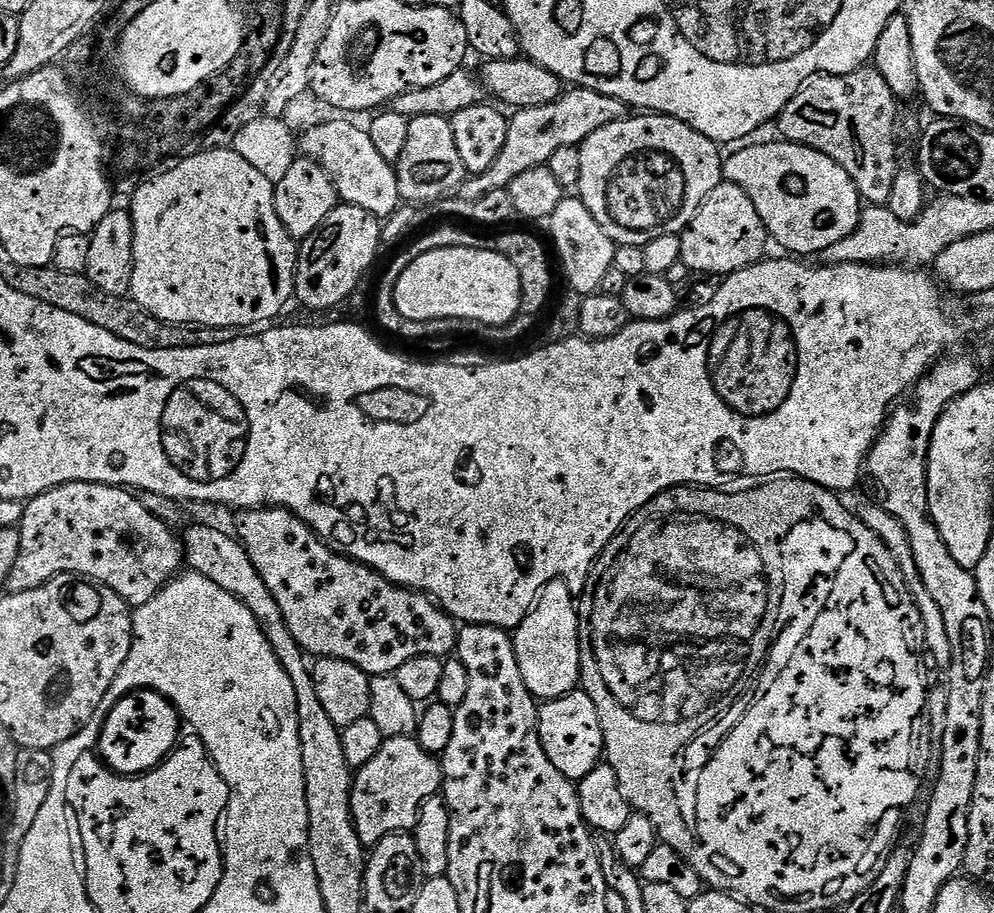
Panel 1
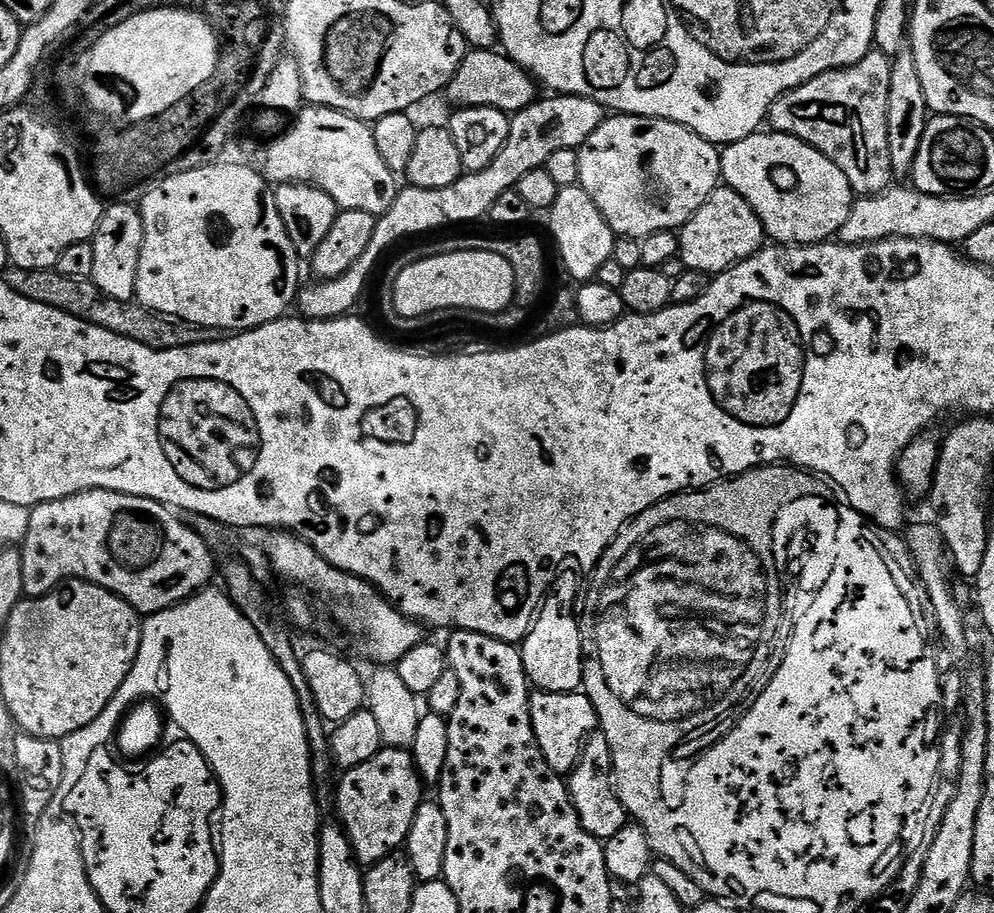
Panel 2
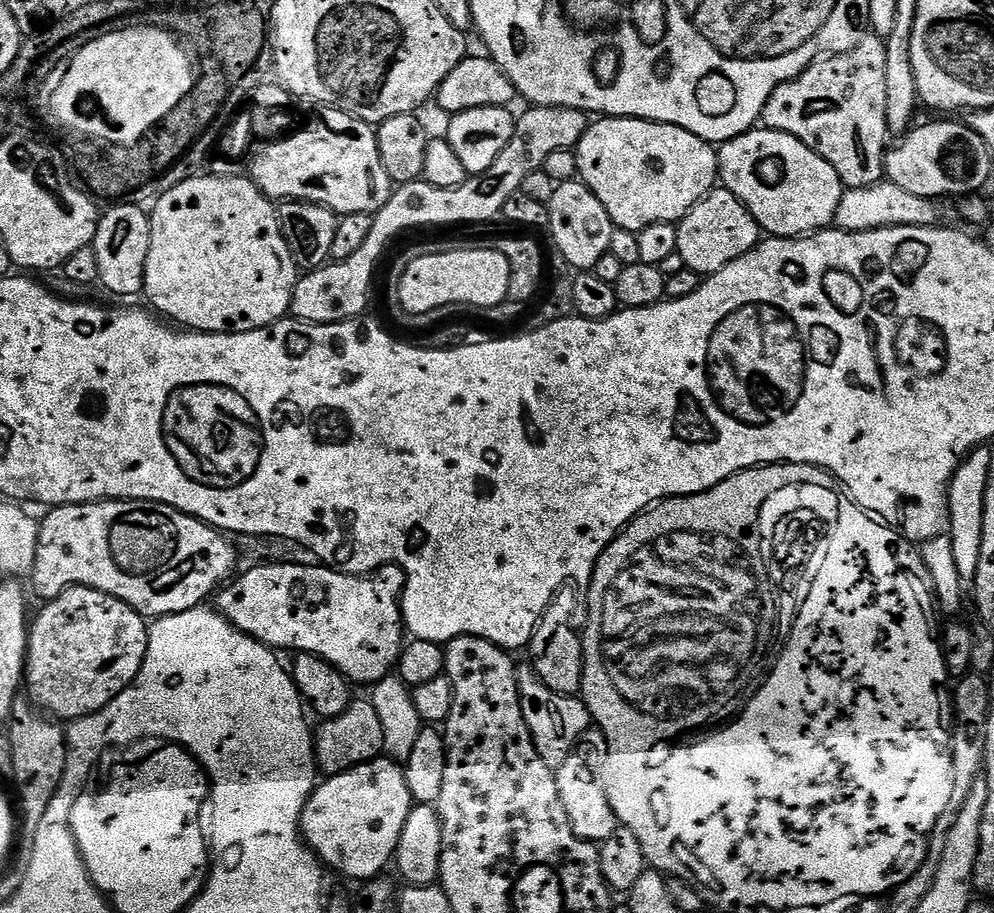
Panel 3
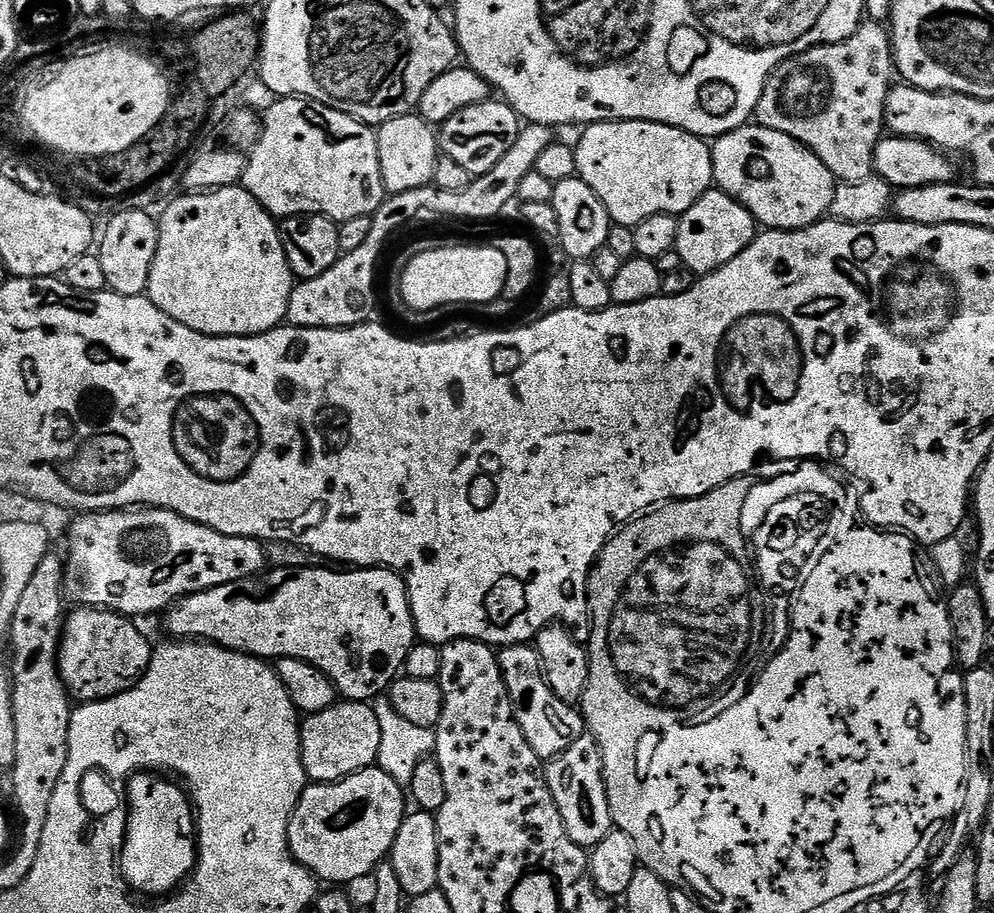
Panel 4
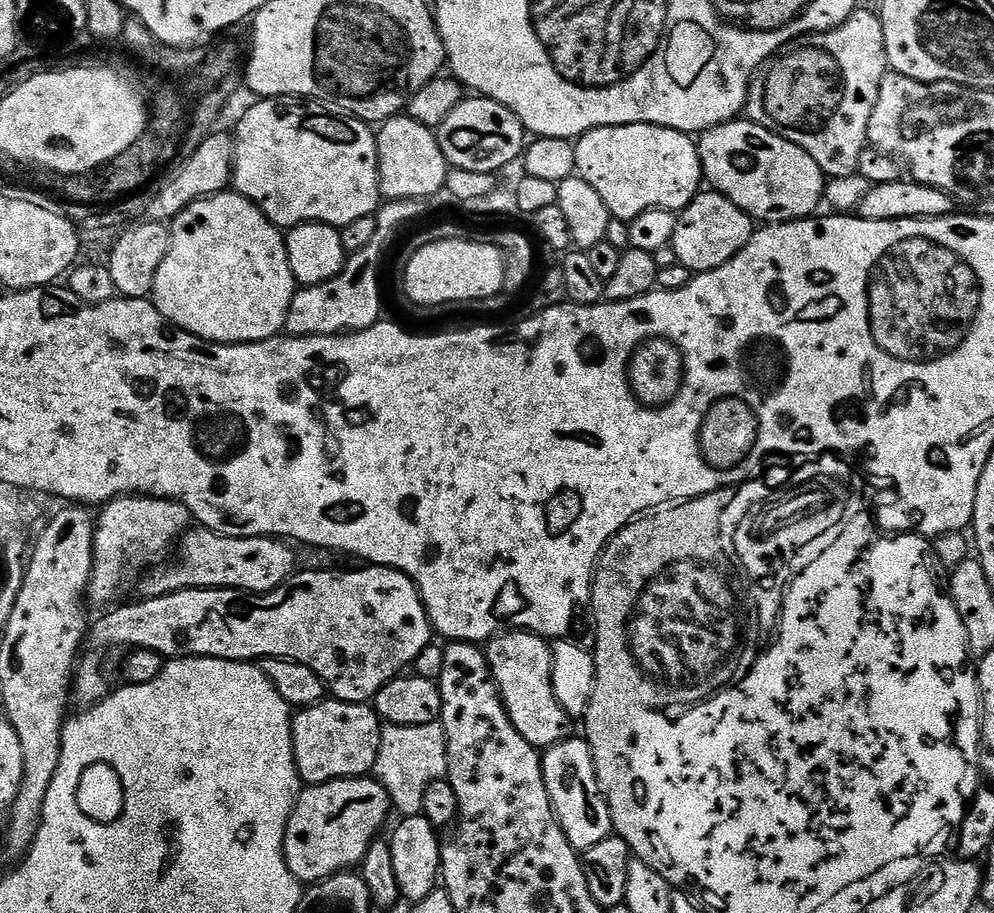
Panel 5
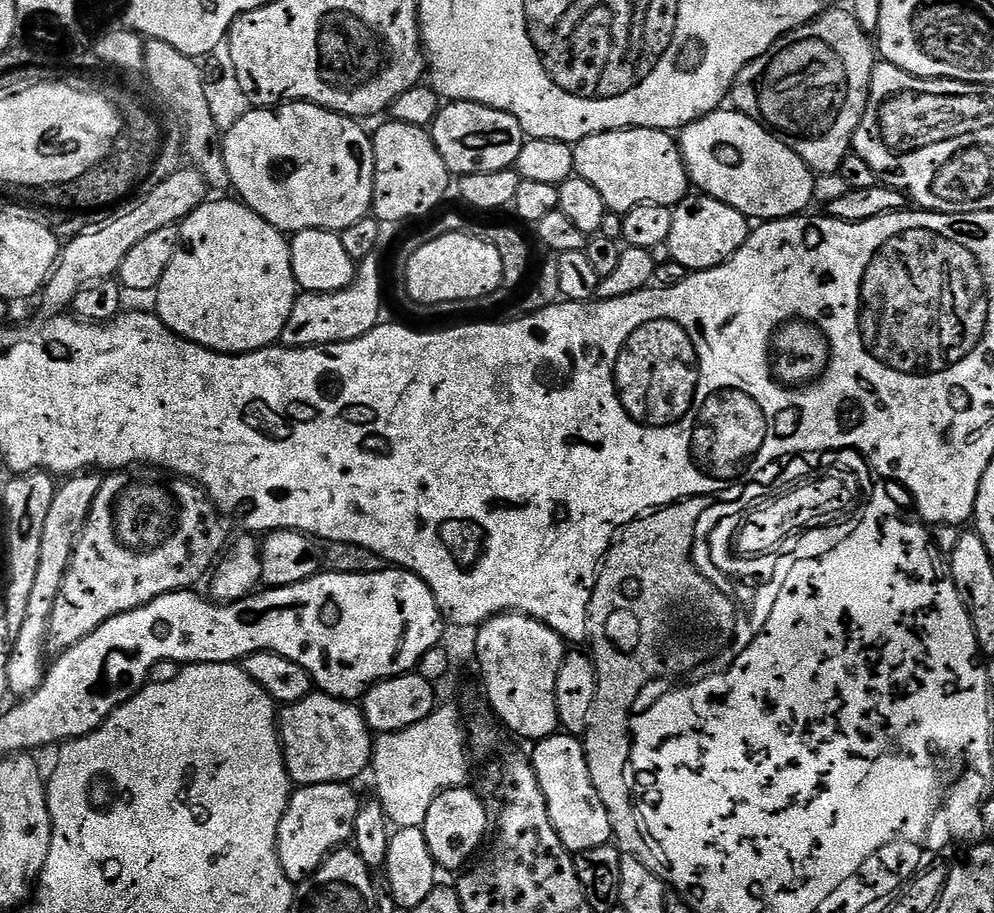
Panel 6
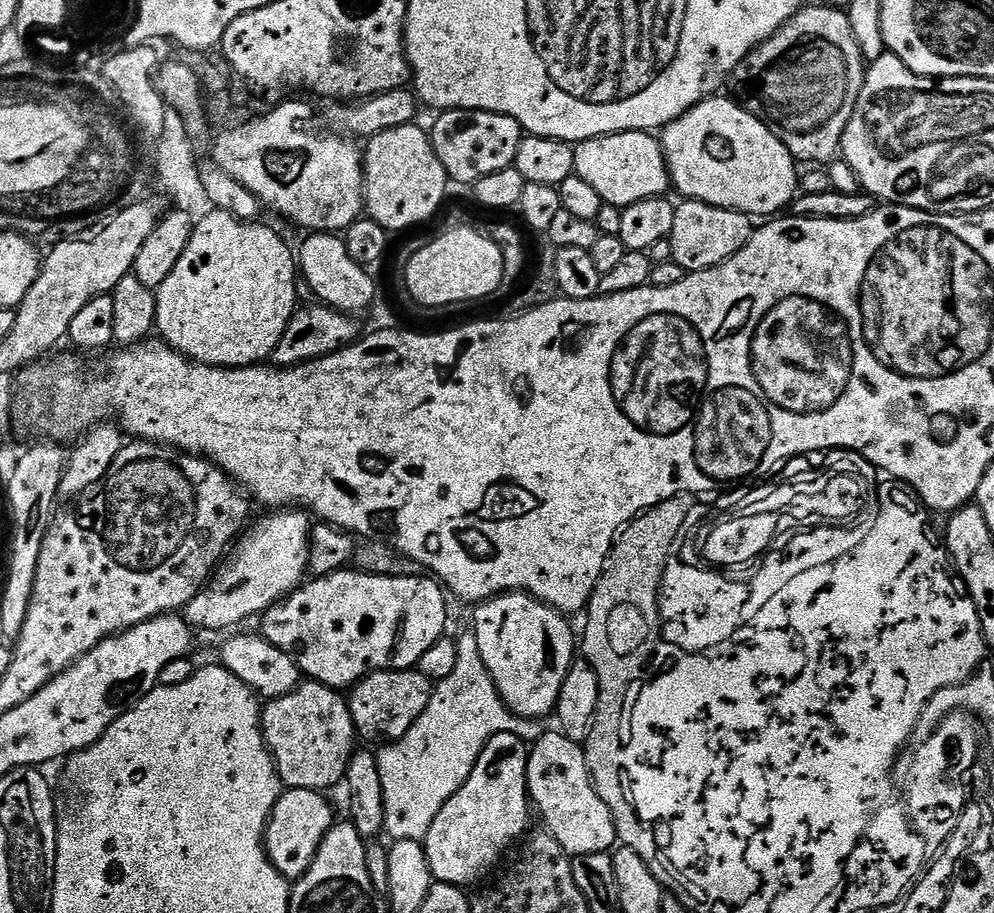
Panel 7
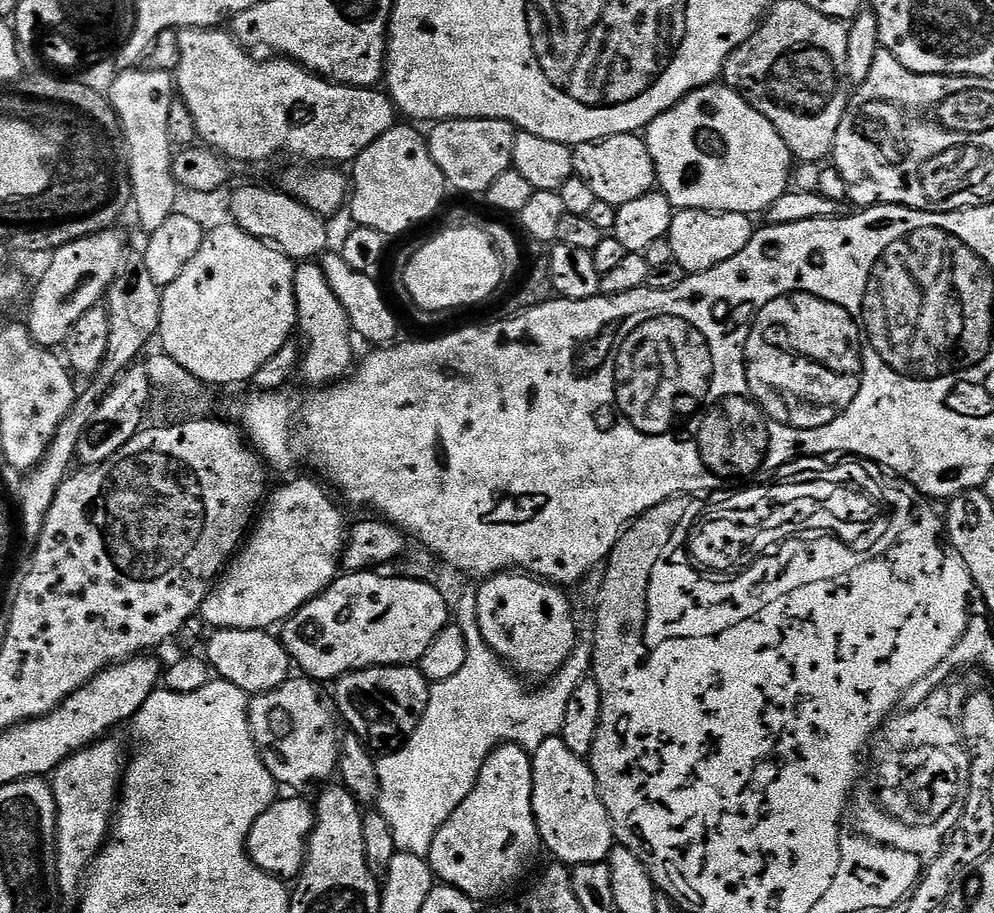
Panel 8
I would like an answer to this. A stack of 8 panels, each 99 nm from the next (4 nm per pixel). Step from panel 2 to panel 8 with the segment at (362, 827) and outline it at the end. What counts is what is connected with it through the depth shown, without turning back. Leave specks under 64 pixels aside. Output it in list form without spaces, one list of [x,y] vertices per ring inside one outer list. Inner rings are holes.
[[[277,798],[254,822],[248,835],[248,857],[263,872],[279,876],[285,882],[292,882],[304,868],[304,857],[308,855],[308,839],[316,825],[316,813],[311,803],[304,800]]]

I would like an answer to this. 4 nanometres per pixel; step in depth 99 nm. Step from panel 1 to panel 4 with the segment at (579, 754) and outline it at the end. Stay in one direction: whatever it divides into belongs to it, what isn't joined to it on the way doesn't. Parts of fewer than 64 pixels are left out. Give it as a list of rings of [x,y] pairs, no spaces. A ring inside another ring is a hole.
[[[531,643],[509,644],[499,649],[498,655],[516,721],[526,742],[530,742],[530,750],[534,750],[541,761],[555,760],[566,750],[570,750],[570,746],[574,746],[580,736],[585,735],[586,725],[581,709],[567,704],[565,700],[558,698],[558,694],[554,694],[554,690],[550,690],[540,655]]]

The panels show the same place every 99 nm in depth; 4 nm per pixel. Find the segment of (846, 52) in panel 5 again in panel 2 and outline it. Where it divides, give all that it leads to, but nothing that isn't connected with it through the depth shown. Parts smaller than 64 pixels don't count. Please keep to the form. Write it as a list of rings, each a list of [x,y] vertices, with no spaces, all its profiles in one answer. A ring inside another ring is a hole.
[[[867,52],[849,68],[824,72],[772,103],[767,123],[771,131],[797,136],[818,150],[850,182],[861,197],[878,196],[893,183],[890,150],[887,146],[887,98],[892,60],[885,52]]]

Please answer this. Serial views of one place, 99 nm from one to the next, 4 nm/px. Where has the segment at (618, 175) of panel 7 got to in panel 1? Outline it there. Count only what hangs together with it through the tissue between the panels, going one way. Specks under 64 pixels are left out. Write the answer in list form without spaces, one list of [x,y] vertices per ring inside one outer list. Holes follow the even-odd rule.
[[[632,114],[627,118],[614,122],[610,126],[602,126],[602,130],[594,130],[590,138],[586,138],[583,144],[579,145],[582,154],[582,178],[578,185],[578,199],[594,214],[594,222],[606,230],[606,234],[616,245],[638,246],[643,248],[645,244],[654,242],[654,238],[662,238],[662,234],[680,234],[687,228],[688,223],[694,218],[694,214],[706,202],[710,193],[722,183],[724,175],[724,160],[720,156],[721,149],[710,138],[698,134],[690,126],[682,121],[676,120],[673,116],[662,116],[659,114]]]

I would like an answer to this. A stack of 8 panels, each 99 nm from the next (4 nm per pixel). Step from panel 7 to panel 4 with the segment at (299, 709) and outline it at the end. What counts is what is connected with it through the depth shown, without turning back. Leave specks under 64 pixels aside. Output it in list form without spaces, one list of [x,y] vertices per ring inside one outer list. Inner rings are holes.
[[[344,700],[331,704],[318,714],[305,715],[300,725],[302,766],[306,770],[309,781],[314,784],[336,784],[350,774],[358,774],[362,770],[373,767],[378,761],[378,746],[382,746],[382,730],[378,730],[378,718],[374,714],[372,704],[368,702]]]

